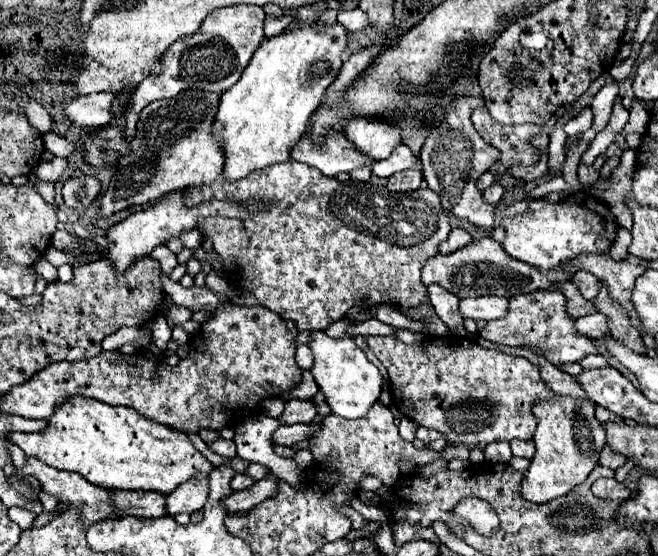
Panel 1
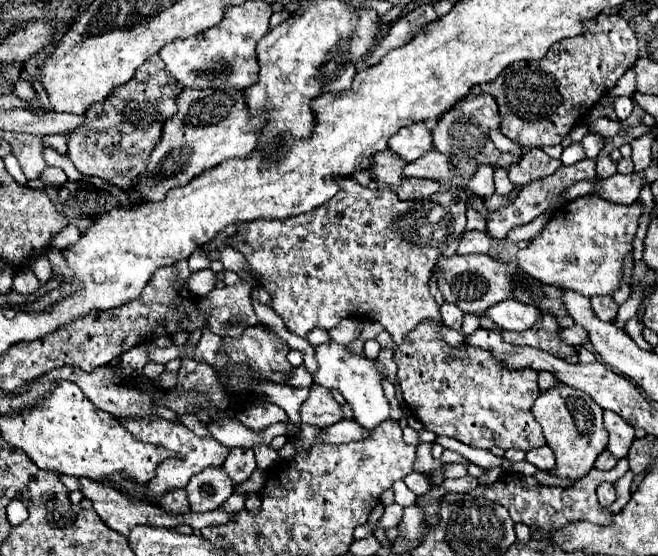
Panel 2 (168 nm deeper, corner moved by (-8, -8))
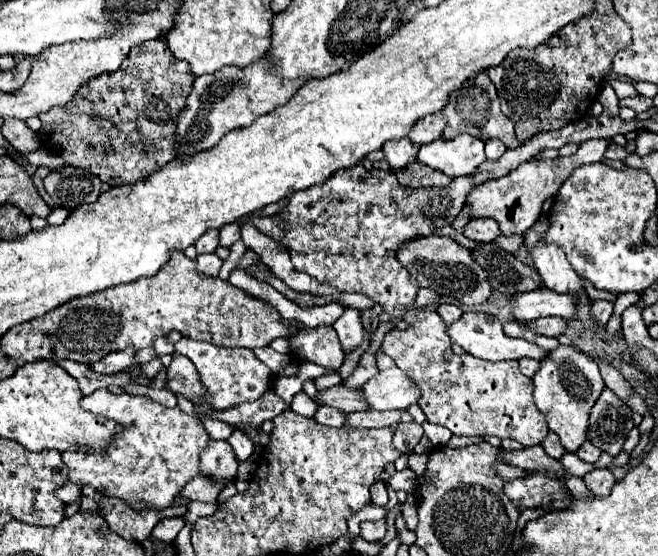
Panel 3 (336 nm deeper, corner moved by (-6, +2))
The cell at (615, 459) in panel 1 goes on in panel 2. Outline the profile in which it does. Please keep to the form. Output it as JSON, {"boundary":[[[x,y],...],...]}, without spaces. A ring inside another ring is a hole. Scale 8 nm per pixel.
{"boundary":[[[603,450],[595,460],[597,470],[611,470],[615,464],[617,464],[617,458],[611,456],[611,452],[607,452],[607,450]]]}

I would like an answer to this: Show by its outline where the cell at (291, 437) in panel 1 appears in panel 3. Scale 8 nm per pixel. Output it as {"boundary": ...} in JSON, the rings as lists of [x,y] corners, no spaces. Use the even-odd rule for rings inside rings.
{"boundary":[[[353,412],[345,416],[345,426],[349,428],[383,428],[383,426],[395,426],[401,420],[401,412]]]}

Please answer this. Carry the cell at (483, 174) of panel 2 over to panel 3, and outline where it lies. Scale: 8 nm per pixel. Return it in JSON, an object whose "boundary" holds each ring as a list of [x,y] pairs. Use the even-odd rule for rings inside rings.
{"boundary":[[[461,134],[455,140],[433,140],[419,148],[417,162],[425,166],[433,166],[433,170],[441,170],[443,174],[457,178],[475,174],[477,168],[487,160],[483,142],[469,134]]]}

